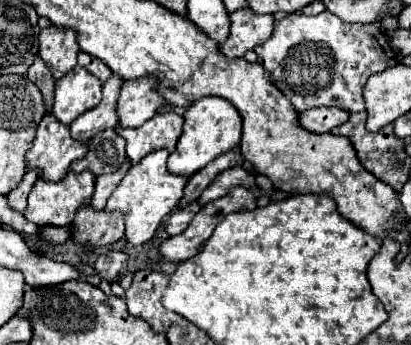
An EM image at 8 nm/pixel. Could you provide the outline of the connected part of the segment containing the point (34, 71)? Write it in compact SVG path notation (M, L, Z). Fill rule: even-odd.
M36 56L36 60L28 68L28 76L40 88L40 92L44 96L44 104L46 104L46 108L50 112L52 110L52 94L54 94L54 78L52 78L50 70L46 68L46 64L44 64L44 60L40 56Z

